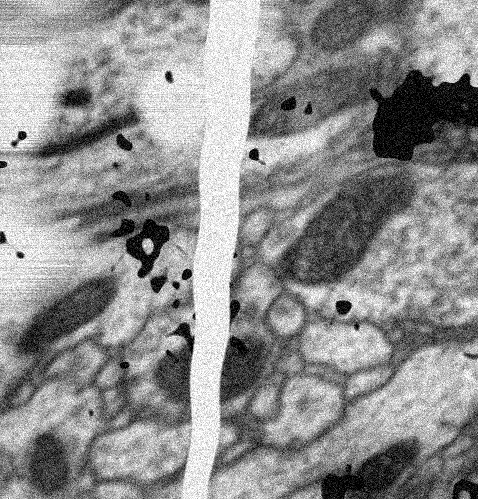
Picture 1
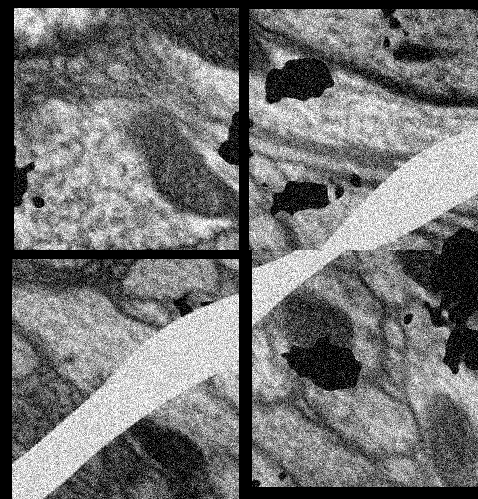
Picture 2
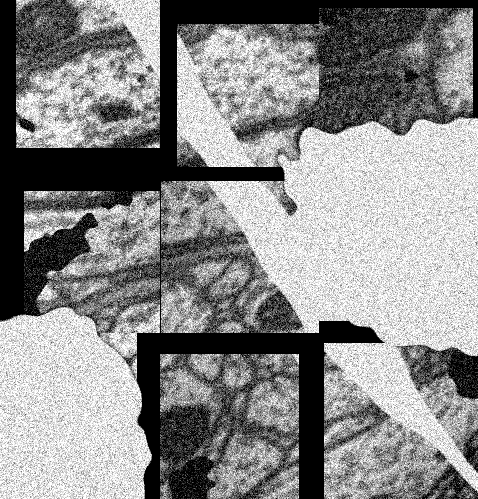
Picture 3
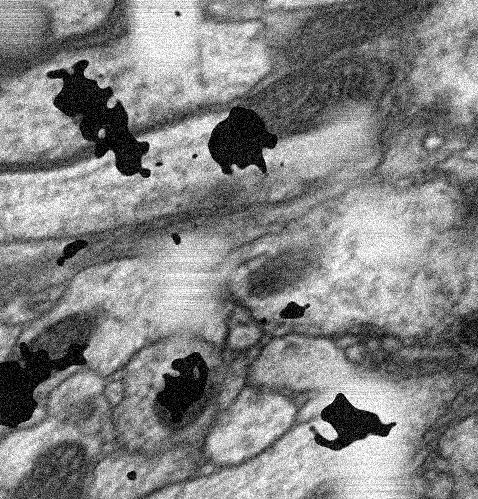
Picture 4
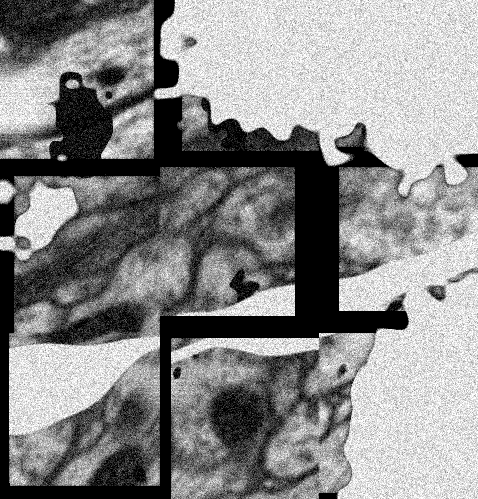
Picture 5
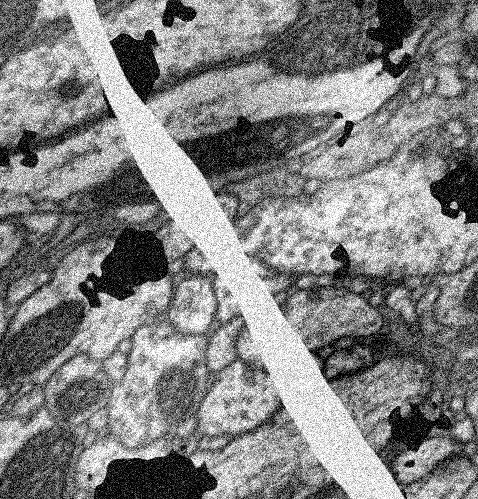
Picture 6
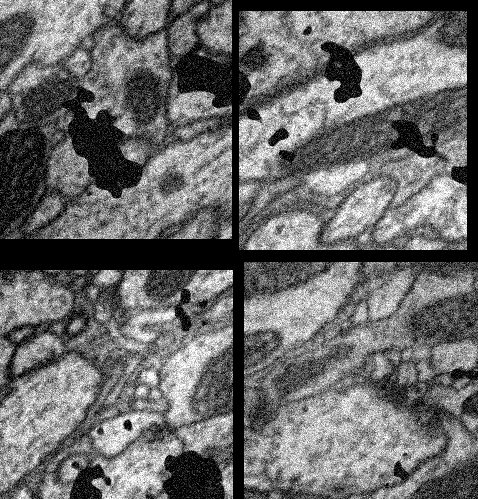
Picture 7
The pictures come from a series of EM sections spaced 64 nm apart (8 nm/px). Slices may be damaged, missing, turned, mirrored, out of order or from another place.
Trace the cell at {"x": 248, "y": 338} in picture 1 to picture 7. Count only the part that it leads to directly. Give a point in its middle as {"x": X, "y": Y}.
{"x": 123, "y": 95}

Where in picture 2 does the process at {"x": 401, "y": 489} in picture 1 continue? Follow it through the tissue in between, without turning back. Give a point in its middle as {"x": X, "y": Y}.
{"x": 148, "y": 489}

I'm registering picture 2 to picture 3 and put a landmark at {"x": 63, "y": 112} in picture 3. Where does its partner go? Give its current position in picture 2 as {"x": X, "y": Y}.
{"x": 463, "y": 55}

